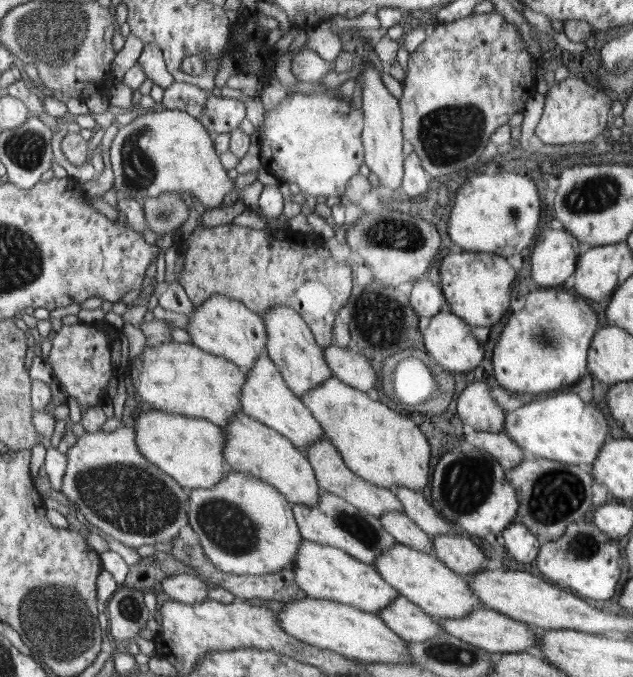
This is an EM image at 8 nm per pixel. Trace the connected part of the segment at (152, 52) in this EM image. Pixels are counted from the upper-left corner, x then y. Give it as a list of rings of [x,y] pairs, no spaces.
[[[158,43],[145,45],[137,62],[142,66],[146,79],[151,80],[154,85],[166,89],[175,82],[167,68],[162,49]]]

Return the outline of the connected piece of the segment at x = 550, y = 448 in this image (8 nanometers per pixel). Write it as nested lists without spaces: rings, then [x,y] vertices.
[[[556,393],[545,400],[534,400],[532,404],[507,411],[505,434],[533,458],[574,465],[592,464],[608,436],[608,420],[600,408],[582,402],[578,394]]]

